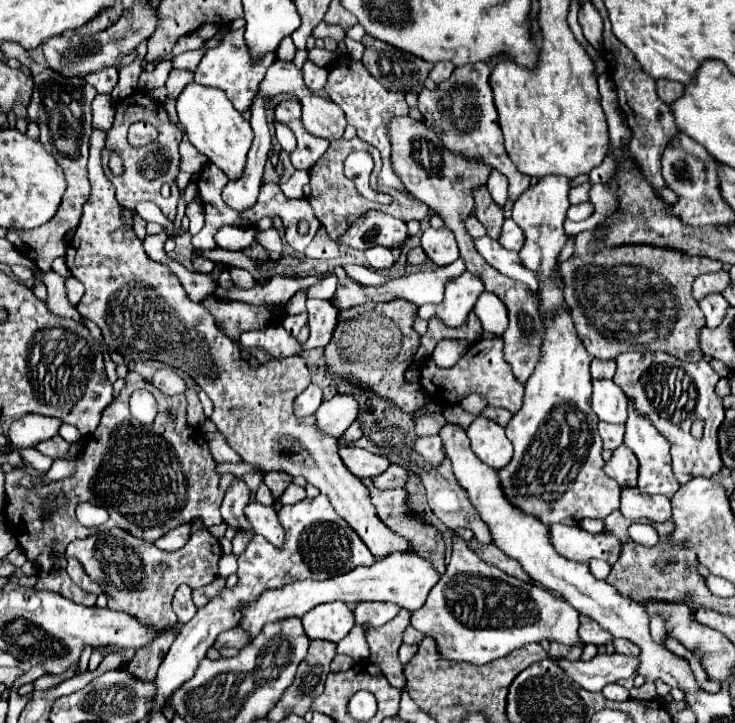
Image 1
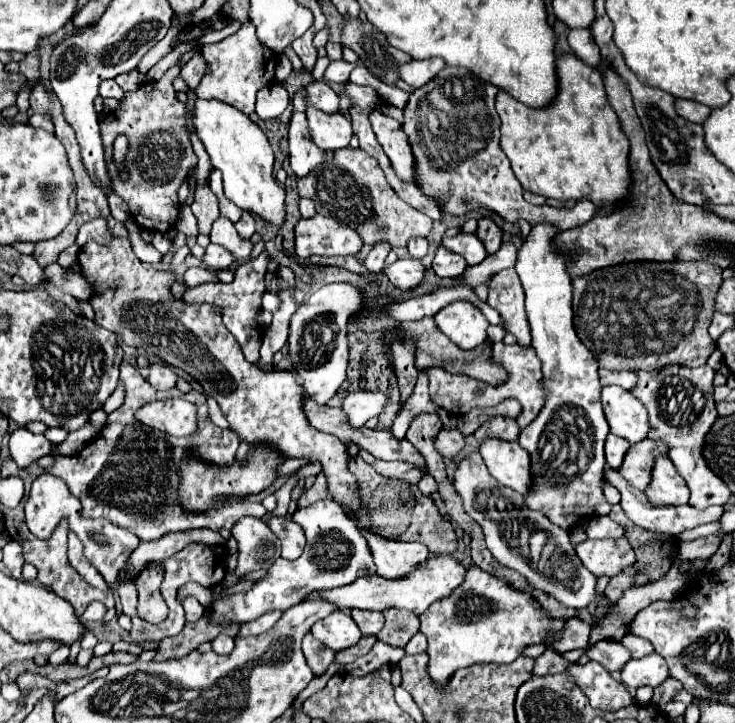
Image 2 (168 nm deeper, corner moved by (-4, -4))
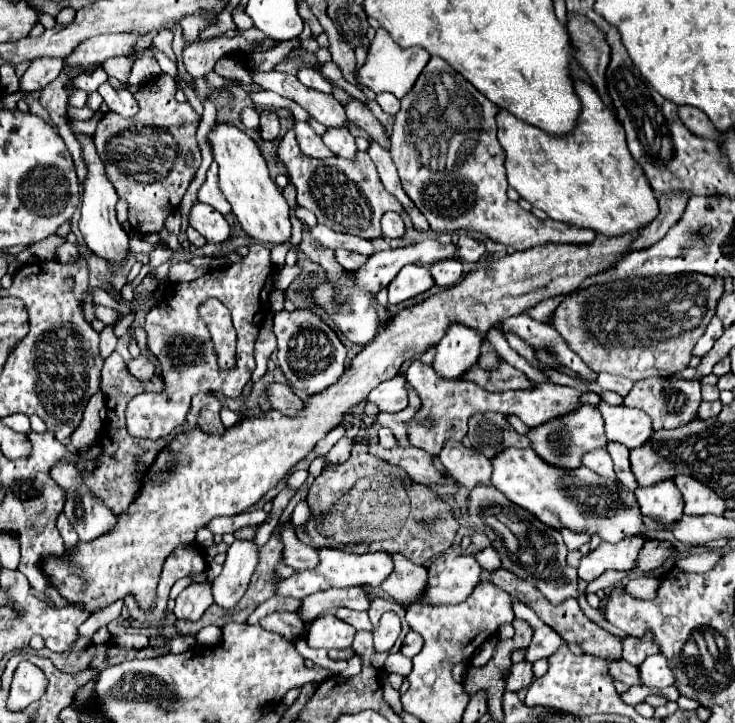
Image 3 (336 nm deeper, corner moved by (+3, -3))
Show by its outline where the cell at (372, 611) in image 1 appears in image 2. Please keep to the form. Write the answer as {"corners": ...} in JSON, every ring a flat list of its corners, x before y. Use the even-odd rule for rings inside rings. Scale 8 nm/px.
{"corners":[[351,611,351,617,365,635,377,635,383,627,383,613,377,611]]}

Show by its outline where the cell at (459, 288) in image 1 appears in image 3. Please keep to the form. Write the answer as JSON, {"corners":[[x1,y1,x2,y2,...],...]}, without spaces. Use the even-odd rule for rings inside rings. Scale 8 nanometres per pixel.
{"corners":[[452,322,448,326,444,338,436,346,434,370,440,378,460,378,480,356,480,332,468,330,468,326,460,326,460,322]]}

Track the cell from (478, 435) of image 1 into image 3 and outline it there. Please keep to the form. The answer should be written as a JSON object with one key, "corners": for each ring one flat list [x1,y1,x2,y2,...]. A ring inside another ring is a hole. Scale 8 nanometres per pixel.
{"corners":[[508,448,492,458,492,484,504,496,532,512,540,522,552,528,570,528,574,532,600,534,606,542,620,542,636,534,670,540,668,532,652,532,640,520,640,508,632,490,624,490,612,480,604,480,586,466,576,470,562,470,546,464,532,448]]}

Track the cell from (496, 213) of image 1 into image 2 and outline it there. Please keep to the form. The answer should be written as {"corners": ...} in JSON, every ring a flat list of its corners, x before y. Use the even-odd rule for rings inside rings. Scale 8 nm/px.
{"corners":[[481,219,475,235,483,243,487,255,493,255,495,251,499,251,499,247,501,247,501,235,503,233,501,233,501,229,491,219]]}

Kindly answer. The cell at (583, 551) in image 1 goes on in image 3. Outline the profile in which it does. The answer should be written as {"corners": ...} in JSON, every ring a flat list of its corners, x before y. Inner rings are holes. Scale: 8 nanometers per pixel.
{"corners":[[624,538,618,544,600,542,596,550,580,558,578,576,586,582,592,582,606,570,630,570,636,564,636,556,642,546,642,538]]}

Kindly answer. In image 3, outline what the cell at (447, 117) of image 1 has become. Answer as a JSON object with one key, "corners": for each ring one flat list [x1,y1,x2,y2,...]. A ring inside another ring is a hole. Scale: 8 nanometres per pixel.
{"corners":[[432,56,422,74,418,76,414,88,402,98,402,108,396,114,394,130,392,130,392,150,390,156,398,168,404,192,418,206,418,210,430,222,430,228,436,232,450,230,478,230,492,238,494,242,502,242,512,246,514,250,528,250,538,244,560,242,560,244,586,244,596,236,592,230,580,230,580,226,564,226,564,222,556,220,540,220,532,212,520,208,518,202,512,202,506,196,508,182,504,170,504,150,496,138,496,122,494,116,498,106,492,106,480,90,476,90,468,80,464,80,452,66,444,60]]}

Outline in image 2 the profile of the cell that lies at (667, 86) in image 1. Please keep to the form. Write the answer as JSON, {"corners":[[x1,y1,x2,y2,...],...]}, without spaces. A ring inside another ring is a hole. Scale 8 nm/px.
{"corners":[[677,99,675,101,675,111,679,111,679,115,691,123,703,123,709,115,711,115,711,109,707,105,701,105,701,103,695,103,695,101,685,101,685,99]]}

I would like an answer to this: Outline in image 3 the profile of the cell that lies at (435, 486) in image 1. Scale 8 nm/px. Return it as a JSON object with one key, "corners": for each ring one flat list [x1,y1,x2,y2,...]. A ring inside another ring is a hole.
{"corners":[[272,384,268,386,268,400,272,404,272,408,282,410,282,414,300,414,300,410,304,410,304,400,300,396,294,394,294,390,288,384]]}

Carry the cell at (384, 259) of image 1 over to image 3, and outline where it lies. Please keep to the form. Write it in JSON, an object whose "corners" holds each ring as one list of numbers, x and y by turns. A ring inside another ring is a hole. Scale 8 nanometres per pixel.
{"corners":[[420,264,404,266,404,270,400,270,400,274,396,274,396,278,388,284,388,302,390,304,406,302,406,300,426,292,432,286,434,286,434,282,432,282,428,268,424,268]]}

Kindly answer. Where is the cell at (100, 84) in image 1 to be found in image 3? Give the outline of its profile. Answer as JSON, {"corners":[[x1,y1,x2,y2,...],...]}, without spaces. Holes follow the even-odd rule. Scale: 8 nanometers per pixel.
{"corners":[[104,82,98,88,98,92,100,92,100,96,104,98,104,102,108,104,110,110,114,110,122,116,134,116,138,112,138,106,136,106,136,100,134,100,132,92,116,90,116,88,112,88,110,82]]}

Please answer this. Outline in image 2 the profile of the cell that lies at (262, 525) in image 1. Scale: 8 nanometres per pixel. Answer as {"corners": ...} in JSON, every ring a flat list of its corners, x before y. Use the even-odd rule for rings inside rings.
{"corners":[[271,517,269,521,269,529,277,535,277,539,281,541,281,555,283,559,299,559,303,553,303,547,307,543,303,529,289,517]]}

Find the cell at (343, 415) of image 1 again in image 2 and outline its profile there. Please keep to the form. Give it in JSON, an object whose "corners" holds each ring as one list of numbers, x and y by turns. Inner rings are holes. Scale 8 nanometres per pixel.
{"corners":[[351,393,343,399,341,409,347,413,349,423,353,427,363,427,371,417,383,413,389,403,389,395,385,393]]}

